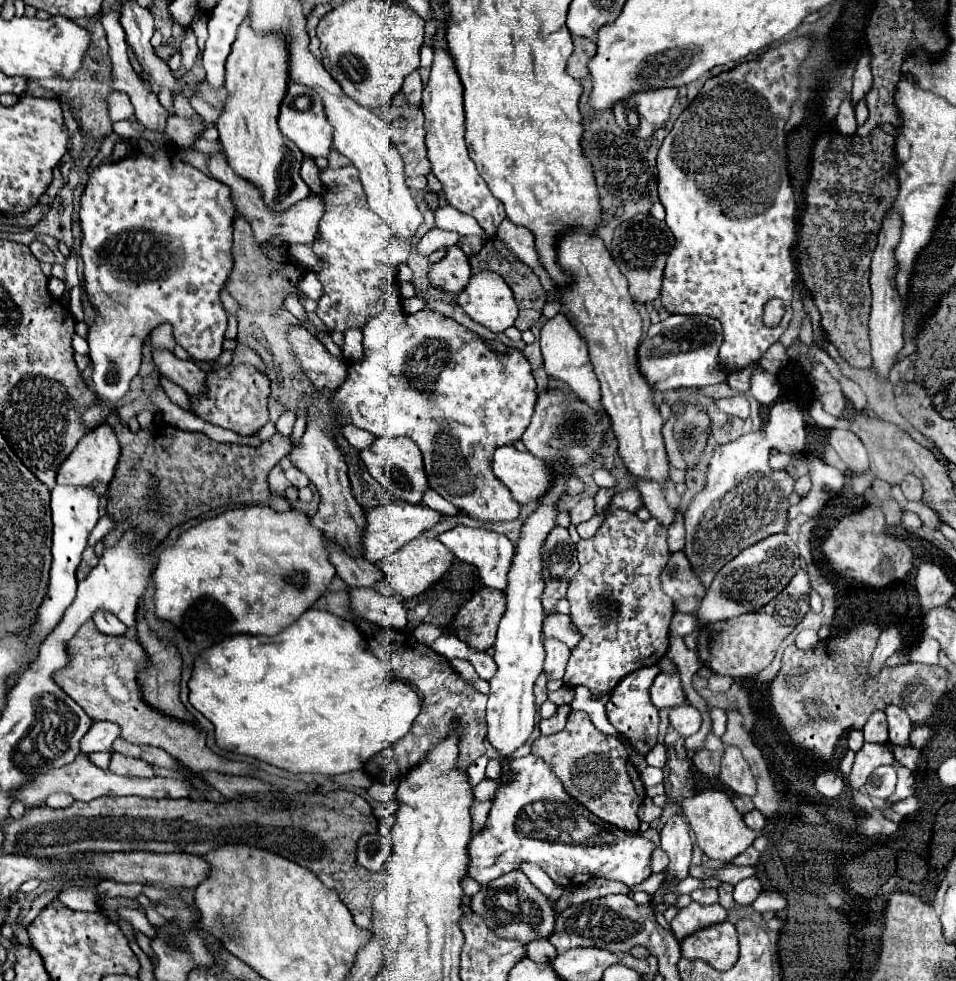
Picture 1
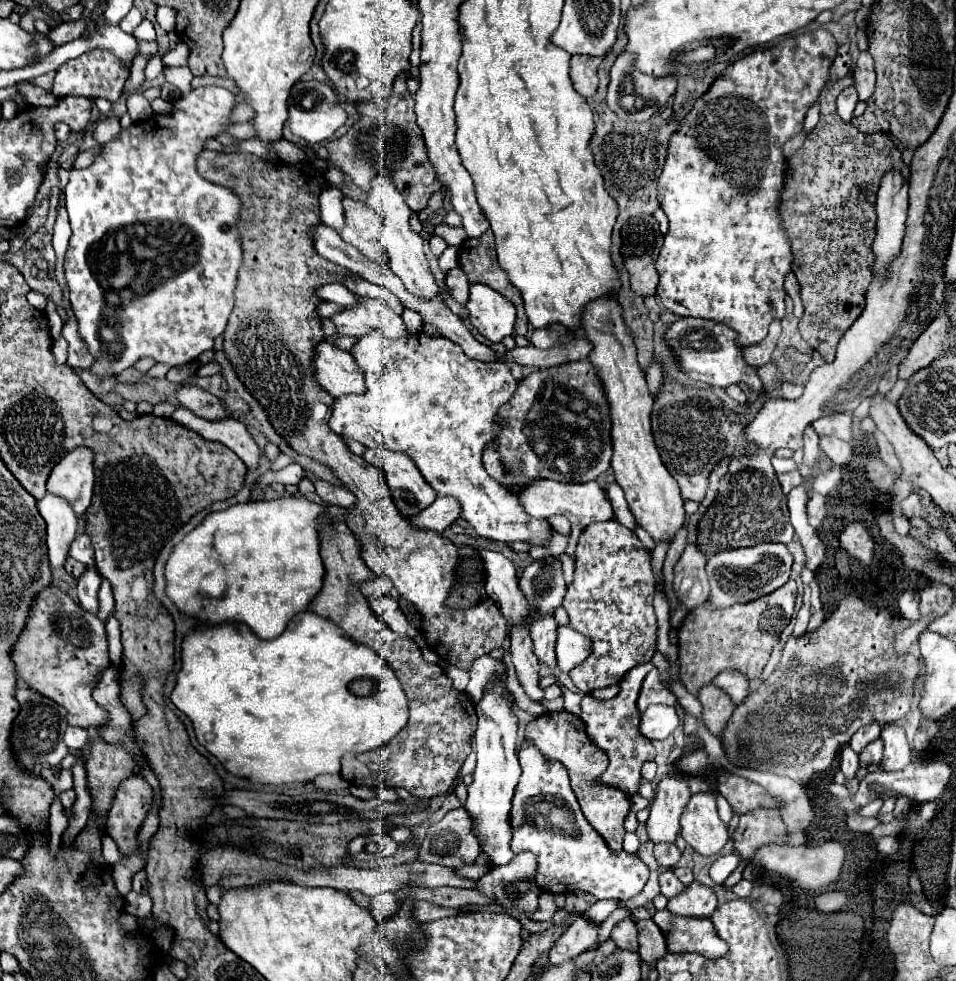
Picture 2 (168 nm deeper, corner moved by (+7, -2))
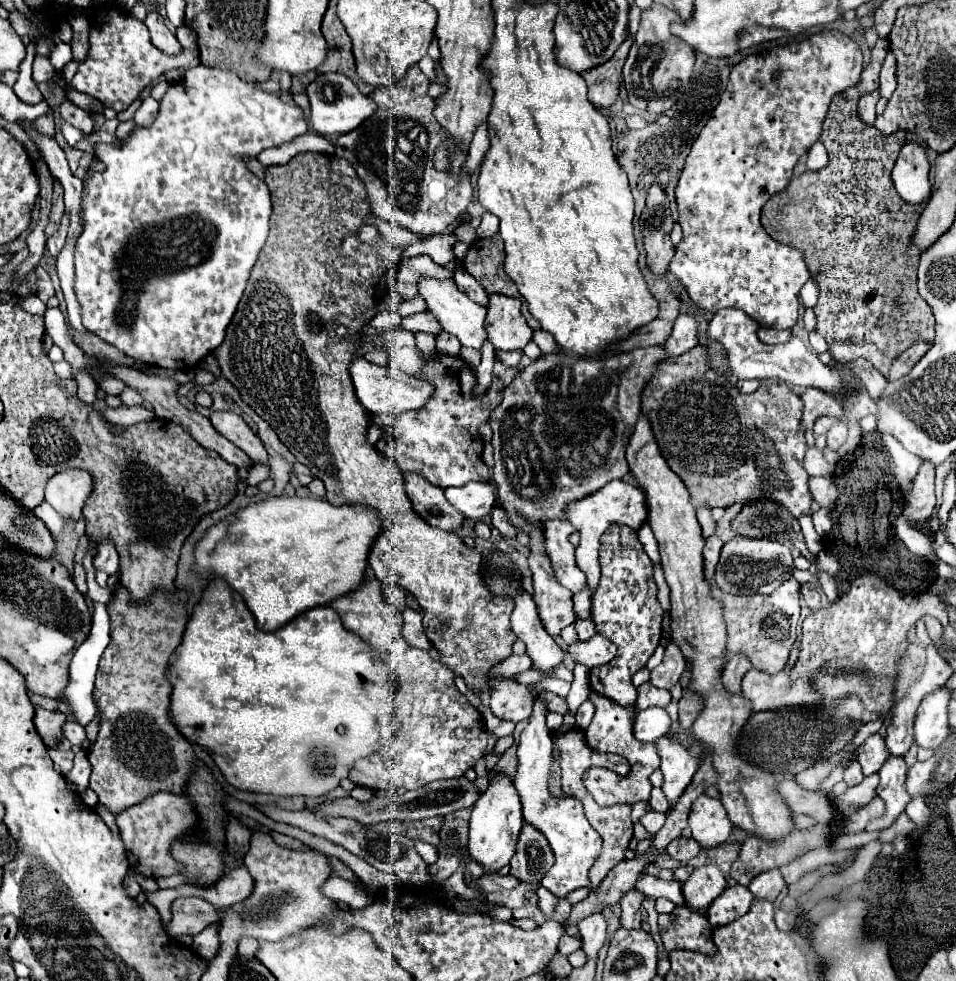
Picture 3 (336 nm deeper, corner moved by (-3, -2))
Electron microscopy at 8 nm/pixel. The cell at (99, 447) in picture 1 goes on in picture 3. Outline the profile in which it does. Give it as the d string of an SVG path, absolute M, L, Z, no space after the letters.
M68 468L54 474L44 490L44 500L64 518L80 520L84 500L92 492L92 476L84 470Z

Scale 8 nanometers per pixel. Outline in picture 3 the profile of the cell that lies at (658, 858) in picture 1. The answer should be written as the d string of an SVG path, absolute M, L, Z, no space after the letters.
M684 836L672 840L672 842L666 846L666 852L668 852L672 858L682 860L682 862L688 862L688 860L692 860L694 856L698 856L700 850L702 850L702 846L700 846L694 838L684 838Z

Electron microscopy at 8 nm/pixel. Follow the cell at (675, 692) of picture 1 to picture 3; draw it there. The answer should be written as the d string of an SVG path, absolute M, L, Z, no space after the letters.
M650 682L638 686L636 690L638 690L636 710L646 710L646 708L650 708L650 706L660 706L660 708L664 708L664 706L670 702L670 692L668 692L668 690L660 690L660 688L652 686Z

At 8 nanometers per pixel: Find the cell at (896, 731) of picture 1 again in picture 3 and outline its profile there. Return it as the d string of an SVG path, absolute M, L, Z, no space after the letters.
M892 756L892 760L888 760L888 764L884 764L884 768L880 768L878 774L880 774L880 784L876 794L884 800L886 810L884 810L884 816L880 816L878 820L874 820L874 824L868 826L868 830L890 828L898 818L898 814L902 814L906 804L910 802L910 794L906 792L906 786L904 786L906 782L904 758Z

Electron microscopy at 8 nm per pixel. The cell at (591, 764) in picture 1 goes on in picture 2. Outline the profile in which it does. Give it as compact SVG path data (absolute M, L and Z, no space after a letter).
M566 710L548 712L544 716L538 716L534 722L530 722L526 726L526 740L532 742L546 758L558 760L566 766L566 770L570 774L570 786L580 802L584 816L608 840L612 850L616 850L616 852L622 850L622 840L626 834L624 820L632 806L630 796L622 790L616 790L616 788L610 788L610 786L598 782L598 776L608 768L608 756L600 746L596 746L588 738L584 722Z

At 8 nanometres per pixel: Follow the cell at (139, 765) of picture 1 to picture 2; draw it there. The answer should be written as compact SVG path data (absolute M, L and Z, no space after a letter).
M130 776L128 780L122 780L108 818L108 834L118 844L122 854L136 850L136 832L142 826L150 804L152 788L142 776Z

